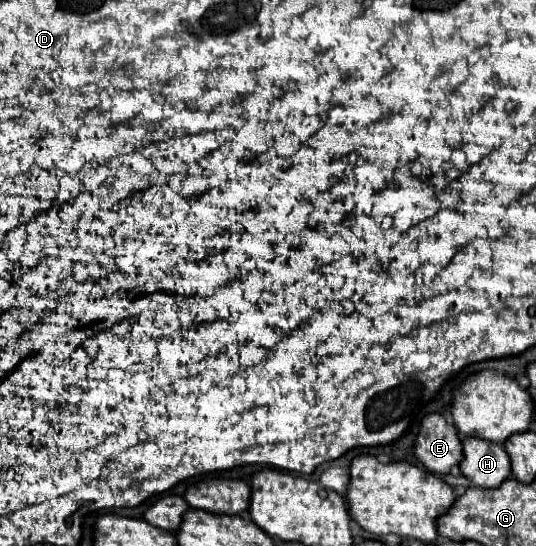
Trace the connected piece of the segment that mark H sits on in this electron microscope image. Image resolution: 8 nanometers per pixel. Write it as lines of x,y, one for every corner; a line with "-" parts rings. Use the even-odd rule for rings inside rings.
465,438
463,440
463,454
465,454
465,458
461,460
459,468
461,468
463,476
467,476
479,488
497,488
501,482
505,482
511,476
511,466
509,466
511,460
501,444
487,442
481,438

